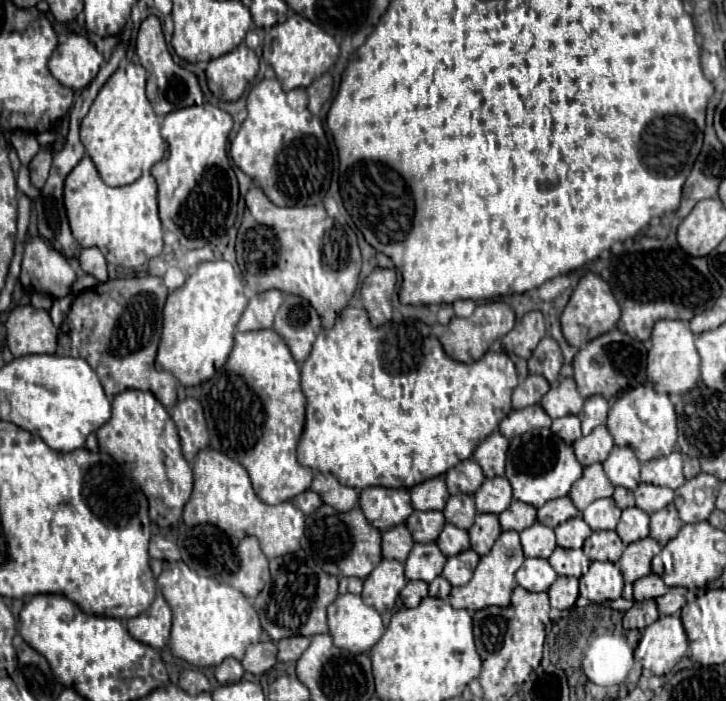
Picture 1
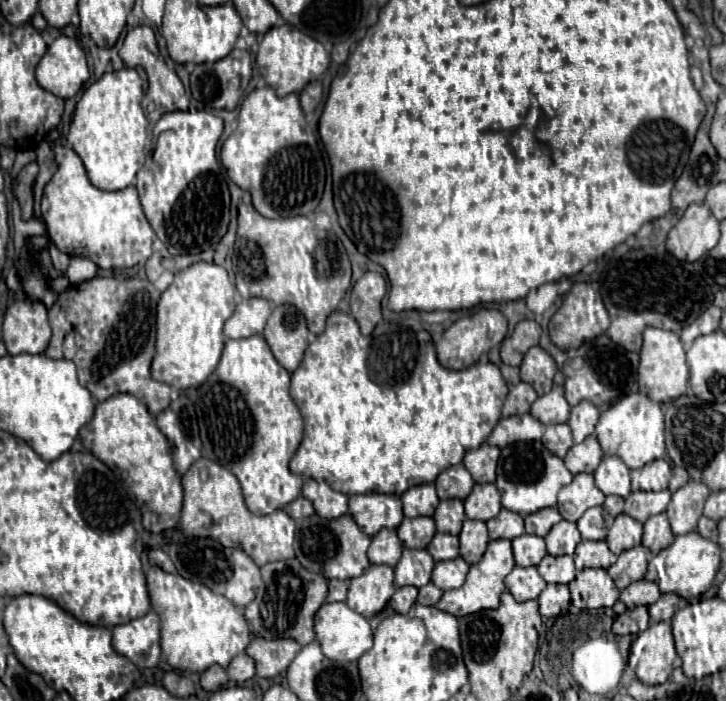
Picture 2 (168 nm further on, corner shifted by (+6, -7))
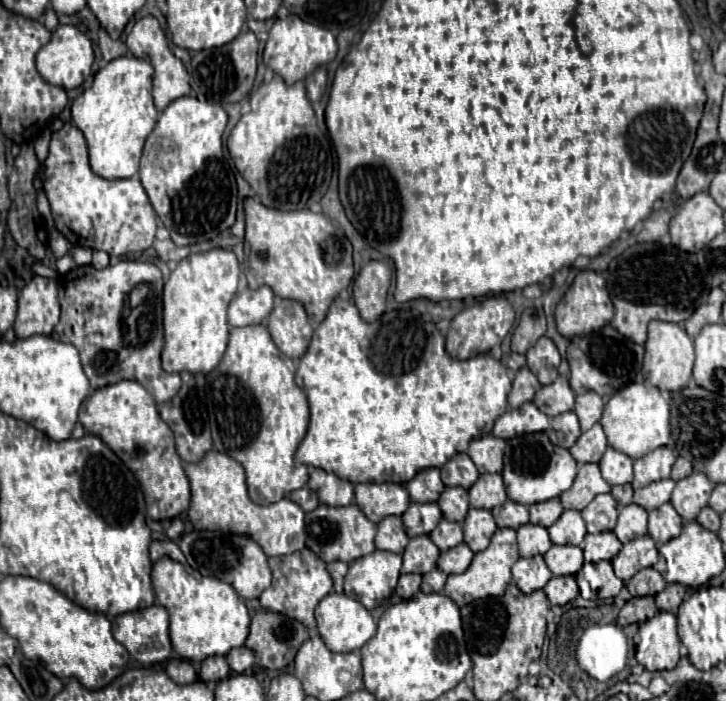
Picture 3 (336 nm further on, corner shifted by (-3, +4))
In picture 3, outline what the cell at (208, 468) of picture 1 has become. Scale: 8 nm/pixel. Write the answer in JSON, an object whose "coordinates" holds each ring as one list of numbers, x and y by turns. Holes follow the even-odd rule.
{"coordinates":[[210,451,198,463,186,463,184,471,190,479,192,501,188,509,188,519,194,529,218,529,226,533,246,535,254,539,268,557,290,555,304,549,304,511,290,499,282,499,272,505,256,505,248,497,244,467,226,453]]}

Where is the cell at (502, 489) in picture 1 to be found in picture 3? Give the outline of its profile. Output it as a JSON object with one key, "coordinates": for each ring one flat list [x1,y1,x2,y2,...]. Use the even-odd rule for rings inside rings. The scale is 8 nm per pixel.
{"coordinates":[[498,473,480,475,478,481,468,489,468,493,470,493,470,507,480,509,494,509,508,499,502,475]]}

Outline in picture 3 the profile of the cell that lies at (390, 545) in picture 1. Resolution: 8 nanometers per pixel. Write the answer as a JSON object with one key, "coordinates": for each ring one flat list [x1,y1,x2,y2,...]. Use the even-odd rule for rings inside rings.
{"coordinates":[[390,515,378,523,378,533,376,533,376,549,382,551,392,551,402,555,408,545,408,535,404,531,402,519,396,515]]}

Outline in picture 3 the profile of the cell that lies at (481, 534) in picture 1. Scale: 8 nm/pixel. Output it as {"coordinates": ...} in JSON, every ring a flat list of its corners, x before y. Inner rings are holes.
{"coordinates":[[470,509,466,515,466,521,464,521,464,543,470,545,470,549,474,553,478,553,488,547,496,529,498,527,496,527,490,511]]}

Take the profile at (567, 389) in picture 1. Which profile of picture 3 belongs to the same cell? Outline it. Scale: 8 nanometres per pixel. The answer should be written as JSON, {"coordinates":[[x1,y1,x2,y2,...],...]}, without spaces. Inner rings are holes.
{"coordinates":[[558,377,558,381,538,389,538,393,534,397,534,403,548,417,556,417,560,413,566,413,566,411,574,409,574,397,576,395,574,395,568,379,566,377]]}

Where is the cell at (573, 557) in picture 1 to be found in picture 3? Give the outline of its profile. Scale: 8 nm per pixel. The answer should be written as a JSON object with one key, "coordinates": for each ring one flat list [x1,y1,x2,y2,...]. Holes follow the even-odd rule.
{"coordinates":[[552,545,544,559,554,575,576,575,583,565,583,551,574,545]]}

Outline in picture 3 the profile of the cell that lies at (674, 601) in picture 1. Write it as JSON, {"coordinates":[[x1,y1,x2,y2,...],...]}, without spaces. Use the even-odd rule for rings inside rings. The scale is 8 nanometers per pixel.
{"coordinates":[[668,583,666,589,662,593,656,595,656,605,660,611,672,611,676,613,682,599,686,595,686,587,680,585,680,583]]}

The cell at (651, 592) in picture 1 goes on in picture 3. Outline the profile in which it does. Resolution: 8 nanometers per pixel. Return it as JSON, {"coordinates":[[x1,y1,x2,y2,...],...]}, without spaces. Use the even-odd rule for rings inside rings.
{"coordinates":[[640,569,628,583,628,591,632,597,642,597,642,595,656,595,662,589,666,589,666,581,664,577,656,571,656,569]]}

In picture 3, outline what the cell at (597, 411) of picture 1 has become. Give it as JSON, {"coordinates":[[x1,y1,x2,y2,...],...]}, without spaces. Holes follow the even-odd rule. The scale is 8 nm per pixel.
{"coordinates":[[584,393,584,395,576,397,574,413,580,419,582,431,588,431,594,423,600,421,602,409,604,409,604,401,602,401,602,397,598,393]]}

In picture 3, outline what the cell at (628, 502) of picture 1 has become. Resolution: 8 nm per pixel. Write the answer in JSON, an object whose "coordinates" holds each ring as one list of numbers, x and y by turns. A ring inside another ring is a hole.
{"coordinates":[[616,485,616,487,612,487,612,497,618,501,618,505,620,507,624,507,624,505,630,505,632,503,632,485]]}

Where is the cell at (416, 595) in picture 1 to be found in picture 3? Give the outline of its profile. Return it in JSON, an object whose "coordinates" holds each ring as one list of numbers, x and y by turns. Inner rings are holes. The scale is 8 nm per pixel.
{"coordinates":[[400,575,396,595,402,599,410,599,420,591,420,583,422,583,422,575]]}

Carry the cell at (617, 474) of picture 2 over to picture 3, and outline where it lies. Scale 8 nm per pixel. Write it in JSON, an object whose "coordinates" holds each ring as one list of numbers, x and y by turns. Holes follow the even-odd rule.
{"coordinates":[[612,447,606,449,602,461,600,461,600,471,602,477,610,483,610,485,624,485,624,483,632,483,634,473,632,473,632,459,626,453,620,453]]}

